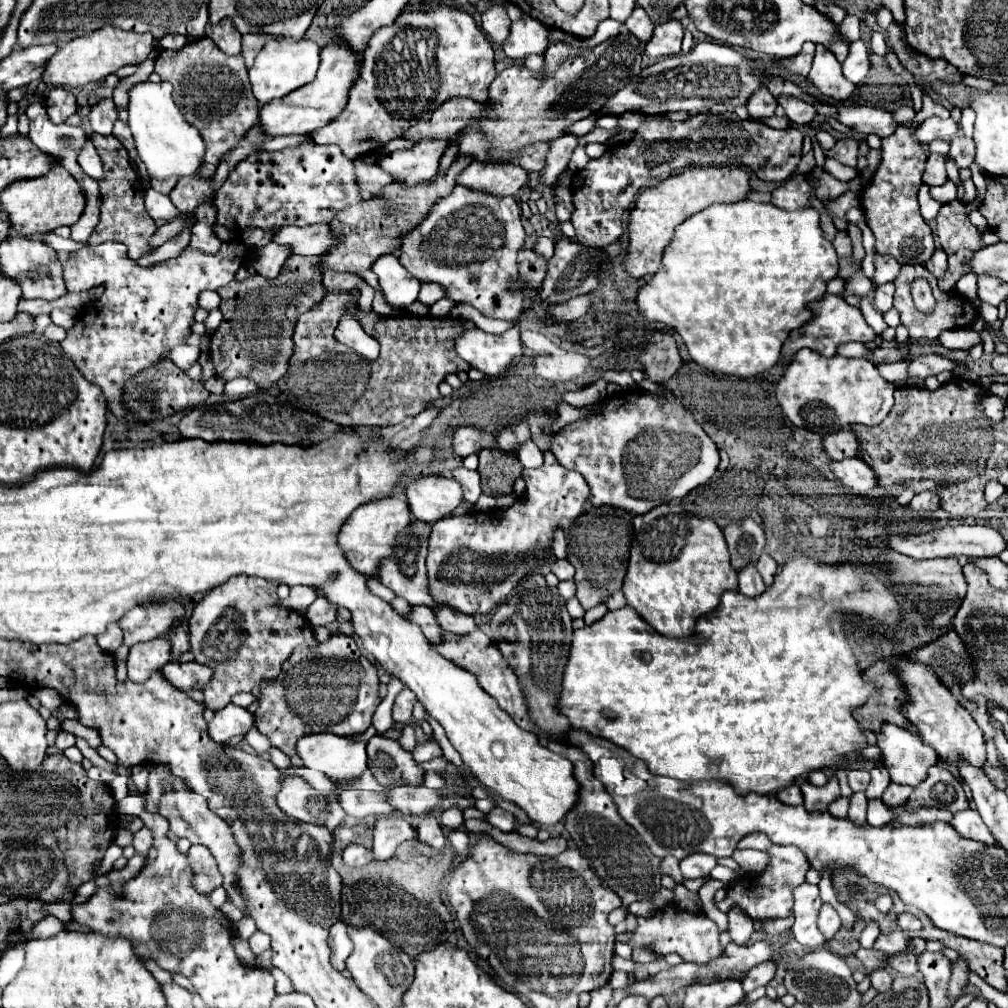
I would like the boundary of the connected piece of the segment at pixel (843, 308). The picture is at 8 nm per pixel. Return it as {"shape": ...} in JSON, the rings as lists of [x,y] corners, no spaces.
{"shape":[[[825,294],[823,300],[815,302],[813,304],[813,310],[815,310],[815,318],[813,322],[809,322],[807,326],[799,328],[799,330],[793,330],[789,334],[789,338],[785,340],[783,344],[783,350],[781,354],[785,358],[791,358],[799,348],[809,348],[821,356],[835,356],[835,348],[839,344],[845,344],[845,342],[871,342],[877,338],[877,334],[873,332],[873,328],[865,322],[863,314],[859,308],[855,306],[849,306],[841,296],[833,296],[833,294]]]}

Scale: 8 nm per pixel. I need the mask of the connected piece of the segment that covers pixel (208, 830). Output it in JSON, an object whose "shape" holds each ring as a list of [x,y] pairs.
{"shape":[[[167,774],[161,782],[163,786],[163,794],[159,798],[159,814],[163,818],[169,820],[171,824],[171,832],[177,836],[177,838],[187,838],[191,844],[203,844],[211,850],[211,854],[215,856],[217,864],[219,864],[219,870],[223,874],[223,888],[227,890],[229,894],[229,900],[245,912],[245,900],[237,888],[237,876],[235,876],[235,868],[239,866],[239,848],[233,840],[233,834],[229,830],[229,824],[225,820],[221,820],[215,812],[209,810],[207,806],[207,800],[195,792],[191,792],[191,788],[187,788],[185,780],[179,780],[179,776],[175,774]]]}

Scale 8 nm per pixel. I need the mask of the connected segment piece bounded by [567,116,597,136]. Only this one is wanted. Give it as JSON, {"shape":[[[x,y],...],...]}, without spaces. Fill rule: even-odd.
{"shape":[[[589,116],[587,120],[579,120],[577,124],[573,124],[573,126],[567,130],[567,134],[573,134],[573,136],[585,136],[587,132],[593,130],[595,120],[597,120],[597,116]]]}

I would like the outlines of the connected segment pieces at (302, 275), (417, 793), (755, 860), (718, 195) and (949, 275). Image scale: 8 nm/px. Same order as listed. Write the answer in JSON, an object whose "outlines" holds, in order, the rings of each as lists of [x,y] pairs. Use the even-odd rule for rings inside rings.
{"outlines":[[[[293,254],[287,258],[283,274],[279,274],[275,280],[267,280],[255,274],[245,282],[233,280],[217,290],[221,296],[219,310],[223,312],[223,320],[211,334],[209,356],[215,366],[215,374],[223,382],[243,376],[253,380],[259,388],[267,390],[283,378],[295,346],[291,344],[291,334],[295,332],[297,318],[319,304],[325,296],[319,260],[321,256]]],[[[395,786],[387,794],[387,802],[405,816],[427,816],[441,802],[441,794],[431,788]]],[[[737,850],[733,854],[733,860],[741,866],[743,872],[763,872],[767,868],[767,862],[769,862],[769,856],[765,852],[759,852],[759,850]]],[[[689,168],[681,174],[669,176],[661,184],[647,188],[639,194],[635,208],[629,214],[629,248],[623,260],[623,270],[633,278],[651,276],[661,268],[661,256],[671,242],[675,228],[689,216],[717,202],[739,202],[749,192],[749,176],[739,168]]],[[[953,200],[949,204],[943,204],[937,214],[937,236],[941,248],[949,256],[949,266],[943,278],[939,280],[939,288],[949,292],[955,288],[957,280],[967,272],[967,262],[973,252],[983,246],[981,232],[965,216],[965,204]]]]}

